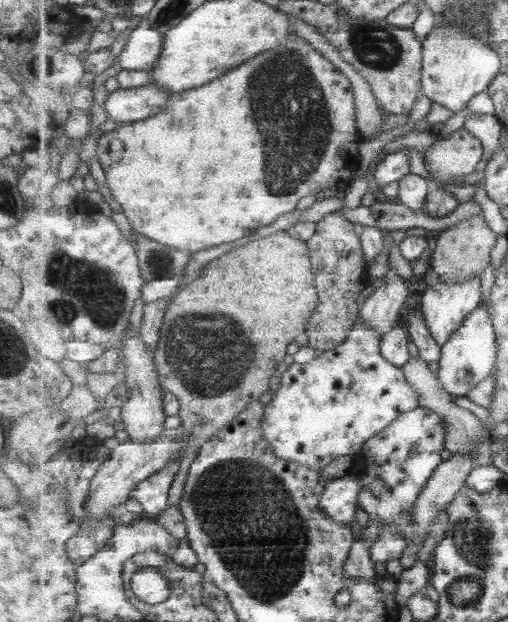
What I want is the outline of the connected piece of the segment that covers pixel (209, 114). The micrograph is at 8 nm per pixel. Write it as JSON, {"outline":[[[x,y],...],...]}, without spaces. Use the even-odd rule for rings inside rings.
{"outline":[[[297,34],[290,35],[283,45],[254,57],[207,85],[173,94],[172,100],[168,101],[166,107],[164,109],[162,107],[157,115],[148,120],[116,125],[113,131],[104,134],[99,140],[98,159],[107,177],[107,186],[115,201],[122,206],[134,229],[153,241],[191,254],[247,237],[260,227],[275,223],[283,213],[295,211],[299,199],[307,195],[317,197],[319,191],[335,188],[335,183],[341,181],[341,171],[353,168],[359,161],[357,151],[359,143],[363,141],[356,124],[356,98],[352,81],[337,69],[333,62],[323,57],[322,53]]]}

